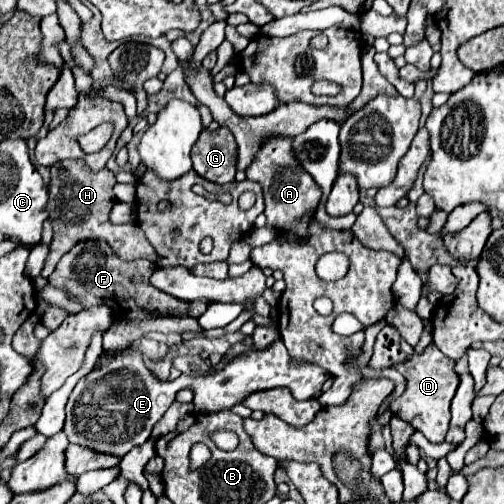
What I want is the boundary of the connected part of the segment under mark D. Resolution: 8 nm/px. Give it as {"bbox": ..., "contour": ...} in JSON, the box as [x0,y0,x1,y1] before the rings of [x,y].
{"bbox":[392,343,458,443],"contour":[[[432,343],[422,353],[412,353],[404,363],[394,363],[394,367],[406,377],[408,387],[400,399],[394,401],[392,413],[406,423],[410,423],[416,431],[420,431],[428,441],[442,443],[450,423],[450,401],[458,387],[458,375],[454,371],[456,361],[442,355]]]}

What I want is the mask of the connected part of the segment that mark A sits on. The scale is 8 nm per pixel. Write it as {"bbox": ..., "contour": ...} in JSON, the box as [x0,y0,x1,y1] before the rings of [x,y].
{"bbox":[246,137,322,231],"contour":[[[286,137],[268,139],[268,143],[264,143],[264,147],[260,149],[256,159],[252,161],[252,167],[248,167],[248,173],[246,173],[248,179],[262,185],[264,203],[266,203],[264,215],[268,217],[268,227],[278,231],[288,231],[288,227],[292,227],[296,219],[302,219],[304,215],[308,215],[308,211],[314,211],[322,195],[320,187],[294,159],[290,141],[292,139],[286,139]]]}

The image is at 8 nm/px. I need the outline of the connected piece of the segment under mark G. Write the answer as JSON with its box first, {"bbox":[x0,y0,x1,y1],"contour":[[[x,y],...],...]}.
{"bbox":[192,127,236,185],"contour":[[[226,127],[216,131],[204,129],[192,147],[194,171],[218,185],[234,181],[236,175],[236,141]]]}

